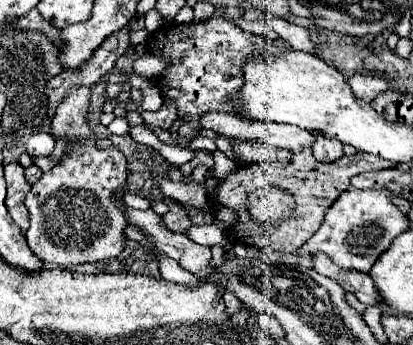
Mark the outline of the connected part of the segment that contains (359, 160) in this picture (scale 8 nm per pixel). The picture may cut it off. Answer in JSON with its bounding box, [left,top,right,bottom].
[217,149,395,251]

